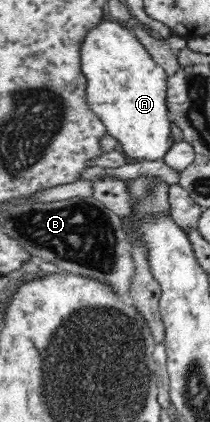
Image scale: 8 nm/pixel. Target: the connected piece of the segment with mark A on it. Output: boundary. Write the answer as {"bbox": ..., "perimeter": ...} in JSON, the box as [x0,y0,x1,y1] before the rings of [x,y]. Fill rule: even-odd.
{"bbox":[81,21,175,161],"perimeter":[[[101,21],[83,39],[81,68],[86,76],[89,108],[117,139],[122,152],[138,161],[163,160],[175,142],[168,115],[168,75],[148,53],[132,28],[118,21]]]}

